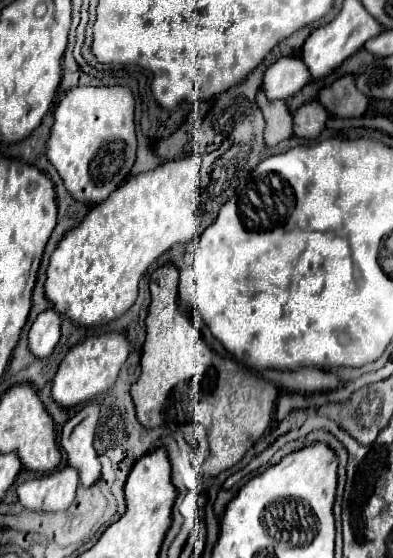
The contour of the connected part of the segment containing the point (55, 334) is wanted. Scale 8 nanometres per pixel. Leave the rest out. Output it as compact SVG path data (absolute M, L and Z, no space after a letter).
M48 308L32 324L28 332L28 348L36 358L46 358L52 354L58 340L60 340L60 314Z

